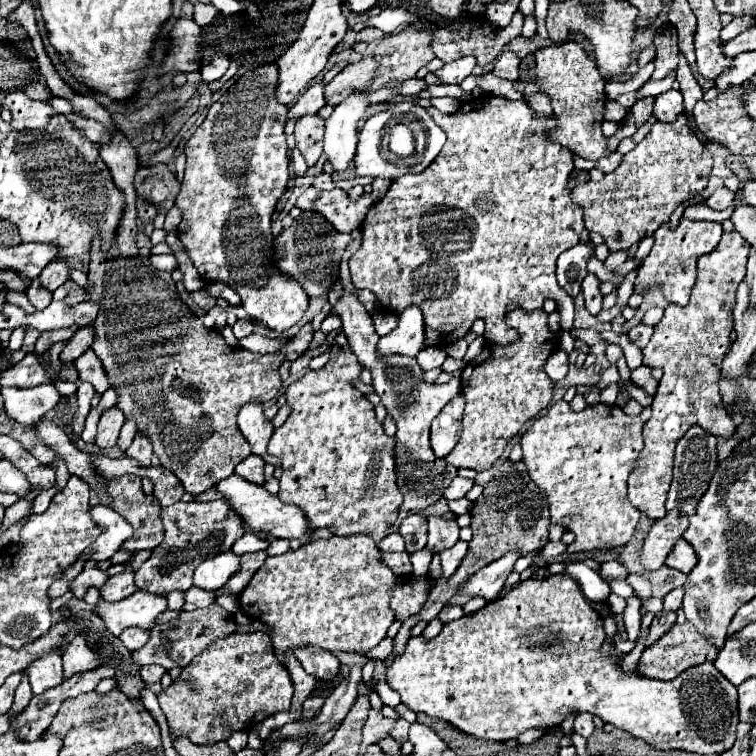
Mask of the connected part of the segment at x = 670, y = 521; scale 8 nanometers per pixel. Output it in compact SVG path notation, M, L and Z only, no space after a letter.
M669 510L665 518L655 520L643 540L643 550L639 556L641 564L647 570L661 568L673 544L681 538L687 526L689 526L687 516L681 514L679 510Z

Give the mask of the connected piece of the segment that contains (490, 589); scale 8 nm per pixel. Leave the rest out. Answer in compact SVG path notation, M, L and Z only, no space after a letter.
M509 552L503 558L491 562L489 566L481 568L477 574L473 574L471 578L467 578L467 582L463 582L455 594L471 594L471 596L481 596L487 602L495 600L505 584L505 578L511 574L515 560L519 558L517 552Z

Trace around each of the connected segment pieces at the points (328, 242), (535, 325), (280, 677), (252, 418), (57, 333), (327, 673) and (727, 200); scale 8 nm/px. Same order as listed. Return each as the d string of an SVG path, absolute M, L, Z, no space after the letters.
M301 212L301 216L295 218L293 224L285 230L287 232L275 240L275 252L285 252L275 262L277 268L287 278L301 282L309 298L327 296L339 278L339 264L351 244L351 234L333 230L333 226L329 226L329 220L321 218L317 212Z
M513 310L509 312L507 322L521 334L521 338L507 346L485 342L485 352L463 368L463 432L451 454L443 458L451 466L471 468L477 472L487 470L501 456L507 440L519 432L523 422L533 418L551 402L553 382L543 372L543 364L547 356L559 348L559 336L549 332L547 312L537 310L527 314L523 310Z
M245 632L245 634L231 634L211 642L189 666L185 666L179 678L163 690L159 698L159 706L167 716L171 736L187 736L195 744L213 744L219 740L227 740L231 732L237 730L251 730L253 726L261 724L265 718L289 710L293 696L293 682L285 666L277 660L269 636L265 632Z
M249 402L239 410L237 426L239 426L241 434L245 436L245 440L251 444L253 454L263 458L267 464L273 464L275 468L281 466L279 458L267 454L267 442L273 434L273 426L269 420L265 420L263 408L259 402Z
M76 326L68 329L58 329L52 331L42 332L34 346L34 352L42 355L46 352L48 347L56 344L57 342L68 340L77 331Z
M295 650L295 658L301 662L301 666L309 674L313 674L313 676L325 680L325 682L333 682L333 680L339 678L341 660L335 654L331 654L331 652L321 652L321 650L315 650L315 652L305 650L303 652L303 650Z
M721 186L721 188L717 188L707 200L705 200L705 206L709 206L711 210L725 210L731 202L733 202L733 192L731 190L727 190L725 186Z

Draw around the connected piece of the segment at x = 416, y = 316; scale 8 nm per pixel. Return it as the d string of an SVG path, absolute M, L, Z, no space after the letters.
M407 308L399 316L399 326L389 332L387 336L381 336L377 342L377 354L381 362L385 358L399 354L399 356L415 356L419 350L425 348L425 330L423 330L423 316L419 308Z

